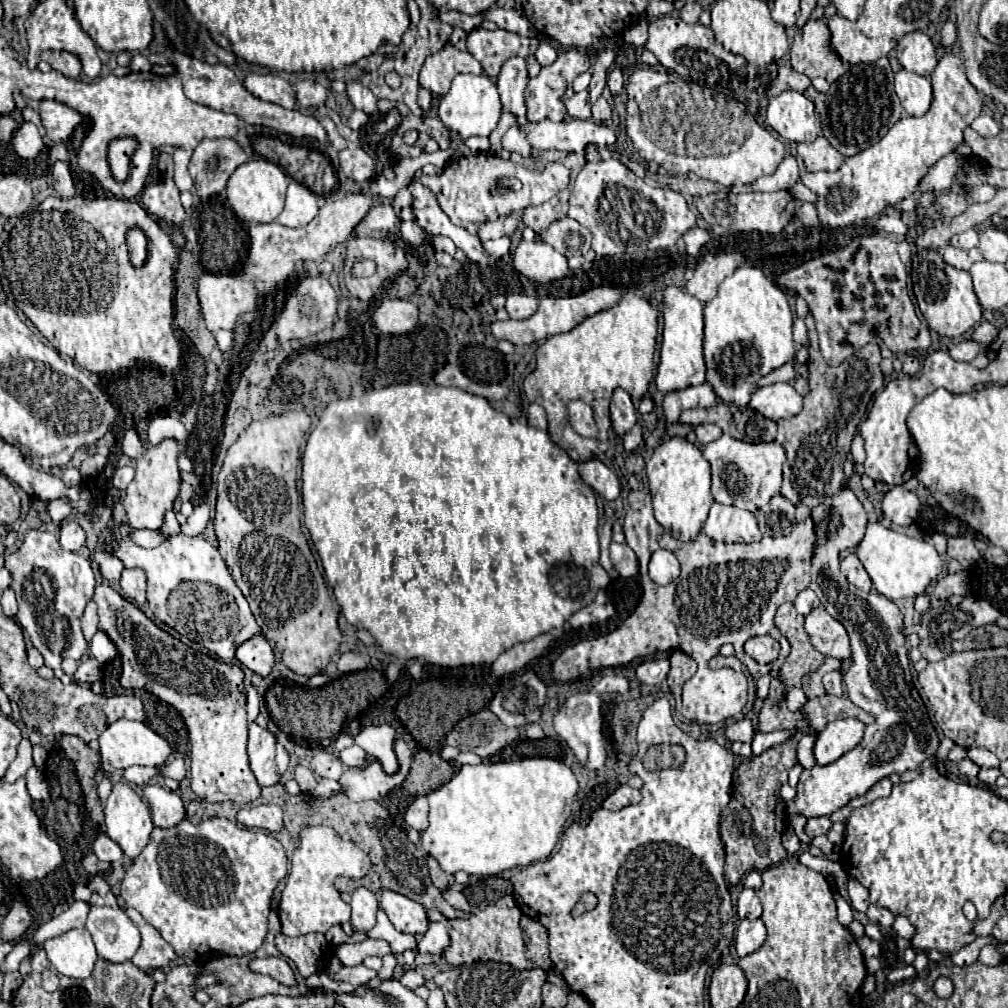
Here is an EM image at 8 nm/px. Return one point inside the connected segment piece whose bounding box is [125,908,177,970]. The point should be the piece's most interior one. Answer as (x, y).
(154, 952)

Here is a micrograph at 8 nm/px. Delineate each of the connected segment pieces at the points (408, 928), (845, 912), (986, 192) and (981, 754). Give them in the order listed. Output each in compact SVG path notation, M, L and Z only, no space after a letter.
M385 890L381 896L383 902L383 912L389 916L391 924L405 934L425 934L429 920L425 914L425 908L421 904L417 904L415 900Z
M835 888L833 892L835 892L835 902L837 902L837 916L839 916L839 922L841 922L843 926L849 926L851 920L853 920L853 908L843 900L843 896L839 894L837 888Z
M981 184L977 188L963 188L973 202L989 202L995 196L995 188L989 184Z
M969 748L969 758L981 768L991 768L999 764L999 758L993 752L989 752L987 748Z

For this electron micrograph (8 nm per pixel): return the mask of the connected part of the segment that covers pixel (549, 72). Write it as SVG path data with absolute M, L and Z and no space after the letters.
M567 50L561 52L557 62L553 62L551 66L541 68L537 78L531 78L527 88L525 88L525 104L527 104L527 116L531 122L539 122L543 118L549 118L553 122L561 122L565 118L565 106L563 100L569 98L573 94L571 90L571 82L575 80L575 76L579 76L581 72L589 70L589 58L577 50Z

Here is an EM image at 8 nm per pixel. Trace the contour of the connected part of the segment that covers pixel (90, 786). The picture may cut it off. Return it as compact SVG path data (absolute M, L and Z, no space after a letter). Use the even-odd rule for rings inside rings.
M61 736L59 746L65 750L67 758L75 764L83 794L85 794L85 808L91 814L91 820L95 826L103 828L103 806L97 798L97 788L93 782L93 774L99 768L99 756L93 752L87 742L83 742L79 736Z

